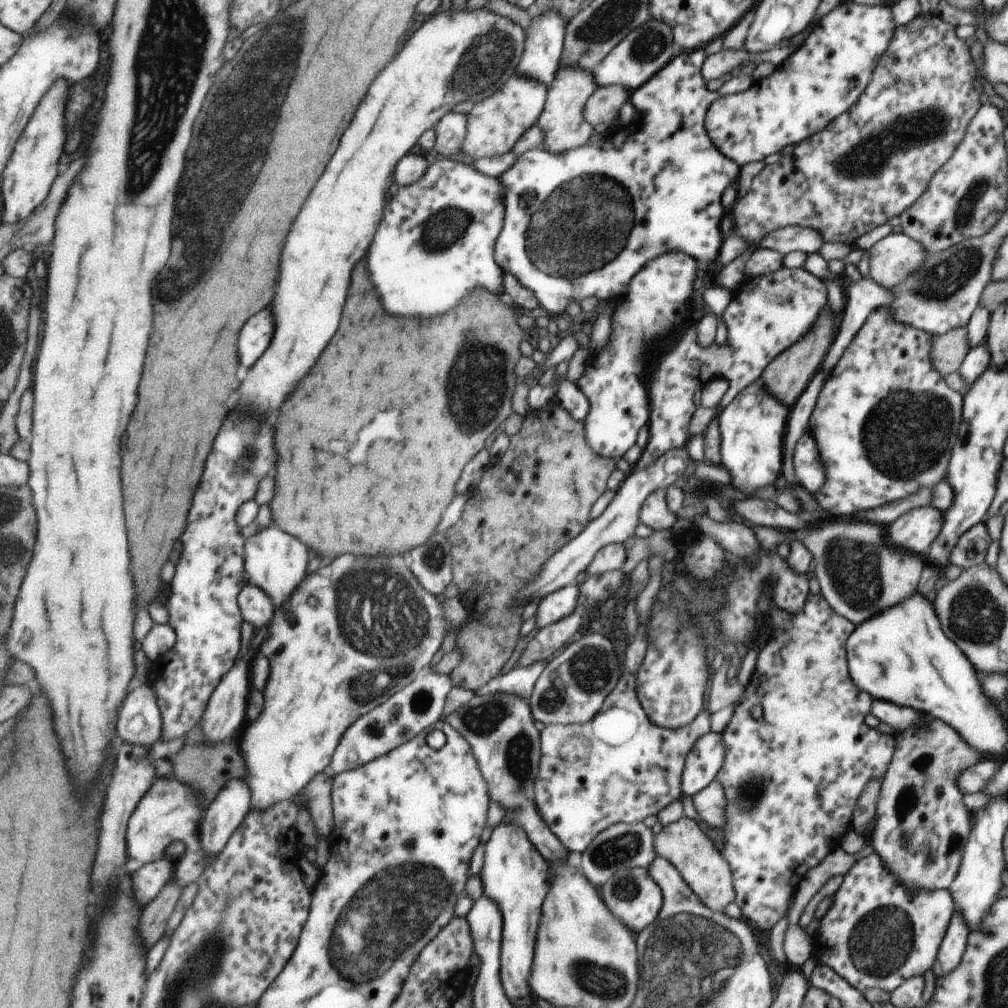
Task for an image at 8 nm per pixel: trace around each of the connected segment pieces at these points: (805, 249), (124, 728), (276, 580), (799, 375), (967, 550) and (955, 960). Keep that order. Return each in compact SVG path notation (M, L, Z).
M790 225L786 228L777 228L775 231L767 232L767 235L763 236L759 247L775 250L775 252L783 255L792 251L809 255L810 253L817 253L821 244L822 240L819 232L815 232L811 228Z
M141 684L131 692L119 718L119 736L125 742L151 746L162 739L163 720L153 684Z
M268 524L267 527L263 527L256 534L246 539L245 560L246 576L250 585L265 590L279 609L291 598L291 594L299 588L303 578L307 576L309 548L301 540L283 532L281 528L277 528L277 526L269 528Z
M825 308L822 318L816 323L814 330L805 339L798 340L795 346L783 351L762 373L759 382L767 394L775 400L781 401L787 408L792 407L797 396L801 394L801 390L807 386L809 378L817 372L817 366L822 364L823 354L829 349L829 344L832 344L831 338L833 338L833 330L836 328L837 324L833 324L833 316L831 316L829 308Z
M979 522L959 536L949 556L949 563L953 566L967 569L984 563L986 551L990 545L990 537L985 524Z
M955 911L947 928L946 938L939 948L938 960L932 969L935 979L949 975L962 962L968 935L967 924L963 922L961 914Z

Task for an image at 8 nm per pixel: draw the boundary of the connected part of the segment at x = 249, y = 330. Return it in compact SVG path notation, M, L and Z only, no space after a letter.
M265 308L259 312L259 316L253 316L247 322L247 328L243 328L243 336L239 340L239 352L241 362L251 368L271 346L275 334L275 318L271 308Z

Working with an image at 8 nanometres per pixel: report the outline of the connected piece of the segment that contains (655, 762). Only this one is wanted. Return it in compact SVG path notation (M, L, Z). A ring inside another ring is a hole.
M625 670L590 722L585 725L549 724L540 732L542 758L535 782L536 802L549 829L561 838L561 842L569 850L585 852L595 836L605 828L619 822L642 823L643 818L651 819L651 814L657 814L663 806L667 806L679 796L679 776L683 760L689 750L692 750L697 738L710 732L710 713L704 709L693 723L675 730L658 727L647 718L641 706L641 699L637 696L637 677ZM573 736L585 736L583 742L587 742L587 758L579 758L577 766L567 766L565 758L561 756L561 748Z

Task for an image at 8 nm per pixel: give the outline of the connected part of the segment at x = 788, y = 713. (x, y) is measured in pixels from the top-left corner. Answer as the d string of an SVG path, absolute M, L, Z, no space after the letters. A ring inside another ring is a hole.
M811 594L805 600L803 611L799 614L785 614L780 610L776 615L768 614L771 626L773 626L773 636L771 640L767 639L761 643L761 647L755 660L755 670L744 686L743 696L739 700L739 704L733 707L733 716L729 720L729 724L721 733L722 744L725 746L725 762L722 764L722 769L718 772L716 781L723 788L723 798L725 798L725 806L723 806L723 846L719 852L722 853L722 858L727 862L731 872L731 880L734 893L734 903L741 911L741 918L747 922L753 921L753 925L759 930L770 930L783 916L786 916L789 908L789 898L793 896L793 890L799 882L799 878L805 876L805 872L809 868L813 868L815 864L819 864L823 860L823 856L840 846L841 840L849 832L851 826L851 815L856 805L857 798L860 792L865 788L870 780L880 779L886 774L888 765L893 759L893 748L897 742L893 742L891 735L879 734L877 730L871 730L865 726L863 718L869 712L871 698L857 690L847 674L845 668L845 642L848 636L853 632L854 625L847 621L845 617L839 616L835 613L831 606L817 594ZM759 704L763 709L761 719L755 720L750 713L750 709Z

